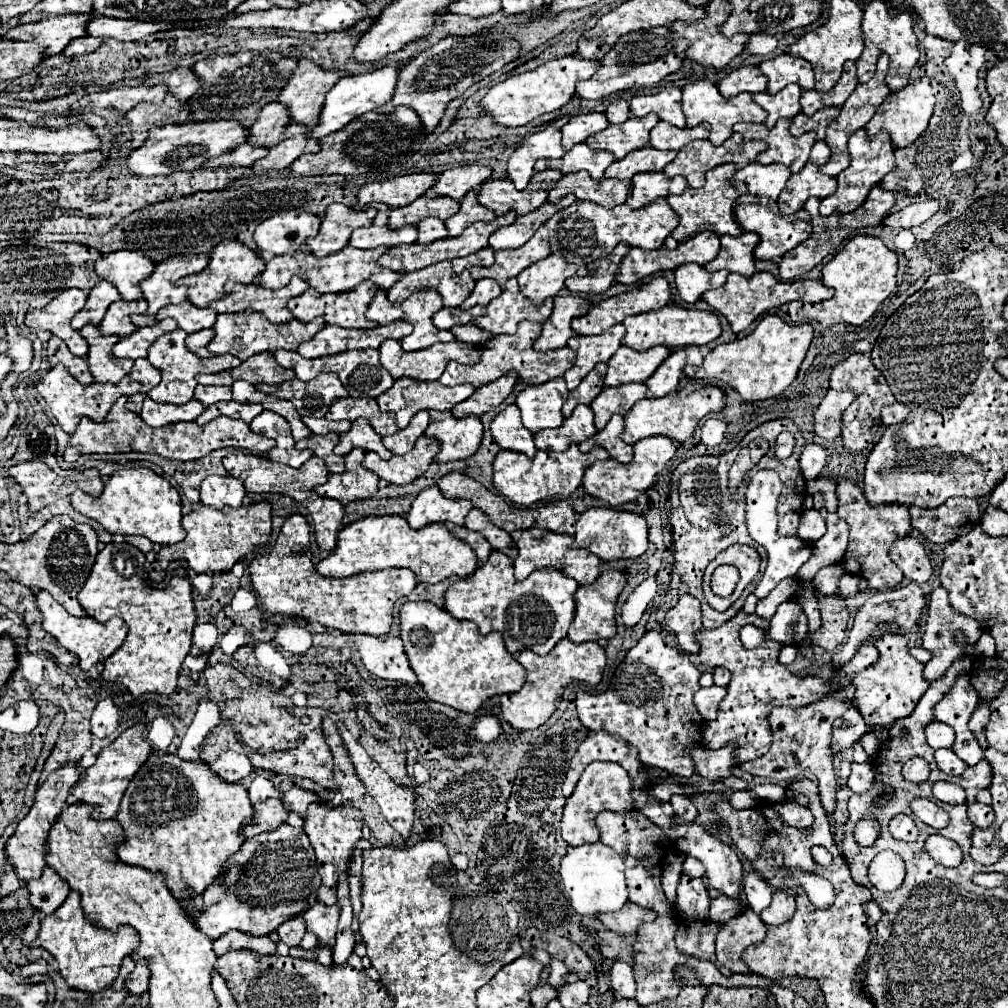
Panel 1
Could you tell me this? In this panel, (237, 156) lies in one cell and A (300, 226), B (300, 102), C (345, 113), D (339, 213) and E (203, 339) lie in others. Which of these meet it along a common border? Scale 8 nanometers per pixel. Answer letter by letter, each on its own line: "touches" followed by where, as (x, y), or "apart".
A: apart
B: apart
C: apart
D: apart
E: apart

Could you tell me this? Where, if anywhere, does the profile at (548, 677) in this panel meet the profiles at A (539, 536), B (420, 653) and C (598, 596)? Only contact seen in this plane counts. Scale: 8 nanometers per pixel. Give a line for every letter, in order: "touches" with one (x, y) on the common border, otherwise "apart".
A: apart
B: touches (523, 683)
C: touches (584, 641)

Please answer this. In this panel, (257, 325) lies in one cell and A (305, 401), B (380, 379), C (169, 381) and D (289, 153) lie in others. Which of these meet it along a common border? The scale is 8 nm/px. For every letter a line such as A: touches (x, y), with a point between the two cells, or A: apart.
A: apart
B: touches (284, 349)
C: touches (230, 354)
D: apart

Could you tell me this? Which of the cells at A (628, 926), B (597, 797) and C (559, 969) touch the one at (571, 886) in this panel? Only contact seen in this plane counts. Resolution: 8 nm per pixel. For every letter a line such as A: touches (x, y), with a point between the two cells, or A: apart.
A: touches (613, 911)
B: touches (584, 844)
C: apart

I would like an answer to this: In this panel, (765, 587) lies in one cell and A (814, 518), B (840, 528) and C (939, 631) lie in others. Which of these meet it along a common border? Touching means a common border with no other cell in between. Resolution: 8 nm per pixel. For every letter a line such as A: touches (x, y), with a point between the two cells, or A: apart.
A: touches (803, 540)
B: touches (804, 562)
C: apart

